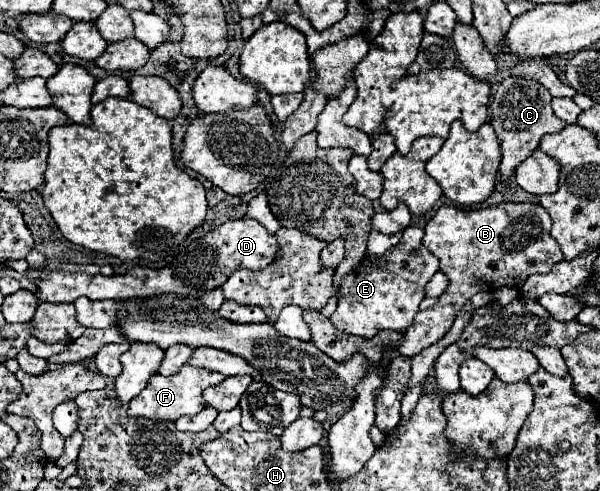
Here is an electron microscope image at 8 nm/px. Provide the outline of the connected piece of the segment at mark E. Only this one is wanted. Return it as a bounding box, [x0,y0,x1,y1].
[330,227,438,339]

